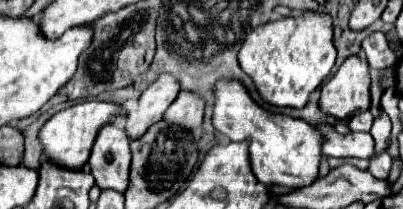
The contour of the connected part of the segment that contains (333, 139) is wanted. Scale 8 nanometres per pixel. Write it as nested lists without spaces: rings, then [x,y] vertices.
[[[319,123],[319,125],[315,125],[315,129],[323,137],[321,153],[325,157],[361,157],[361,159],[367,159],[367,157],[371,157],[371,151],[375,147],[371,133],[341,135],[329,123]]]

